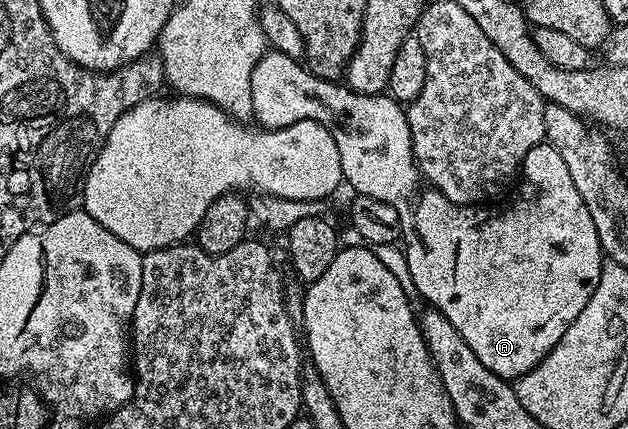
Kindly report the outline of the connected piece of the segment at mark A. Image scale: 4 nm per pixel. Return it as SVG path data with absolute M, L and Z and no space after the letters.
M268 49L262 54L260 61L256 61L256 69L252 69L252 109L257 126L262 129L287 127L310 119L314 123L324 125L324 129L328 129L328 133L332 133L332 141L336 141L340 153L342 177L348 187L350 183L351 192L376 197L396 209L402 226L400 243L406 253L408 273L412 273L412 281L416 285L419 296L423 300L427 299L430 302L427 304L431 308L444 313L444 317L448 317L448 321L452 321L456 333L460 333L460 337L464 337L464 341L468 341L468 349L472 349L472 353L476 353L476 357L480 357L480 362L488 369L492 369L492 373L496 373L500 378L517 381L530 372L533 367L540 365L540 361L544 361L544 357L548 357L548 353L558 344L560 337L564 337L564 333L568 333L568 325L572 325L572 321L576 321L576 317L580 317L580 312L584 309L584 305L588 305L592 293L596 293L596 285L600 285L600 273L604 262L600 237L596 233L596 225L592 225L592 213L588 213L588 205L584 205L584 197L580 197L580 189L576 189L576 181L572 181L572 173L568 173L568 165L564 161L564 157L560 157L560 153L550 143L543 141L532 149L528 149L520 168L522 192L519 193L518 200L507 211L498 211L495 215L489 215L488 212L482 211L486 209L448 201L448 197L444 197L439 191L433 189L422 191L424 180L421 171L418 170L418 163L414 160L406 112L403 104L390 98L389 94L358 95L351 87L347 87L341 82L333 79L321 79L319 75L314 75L309 67L303 65L299 60L288 57L288 53Z

